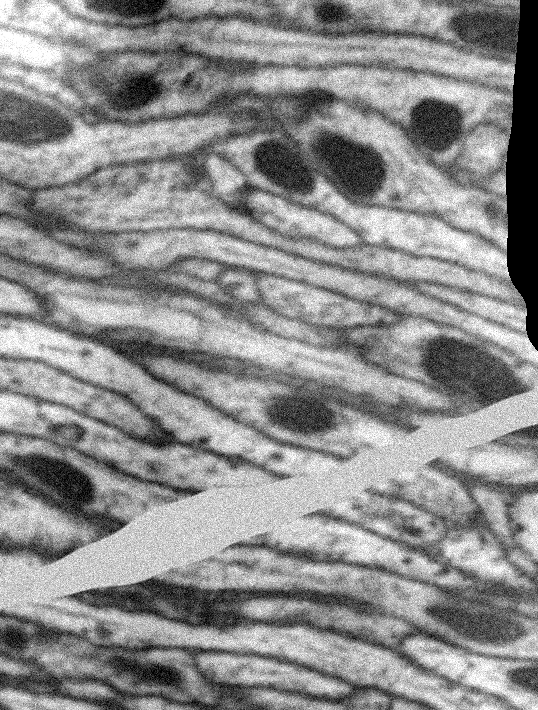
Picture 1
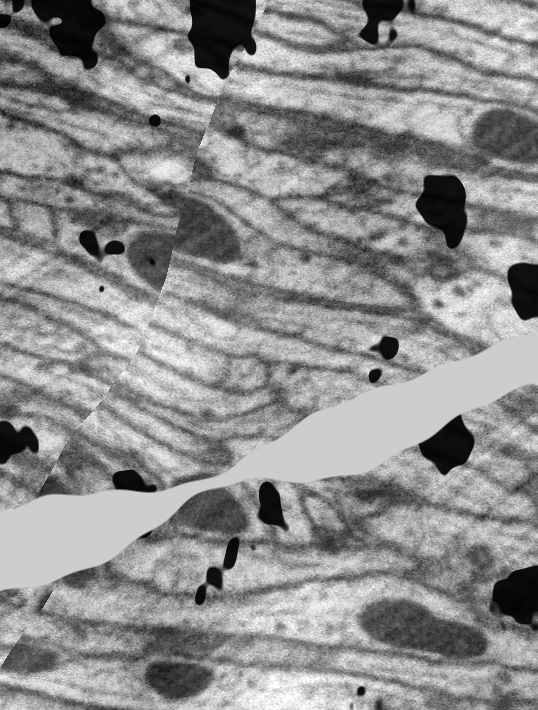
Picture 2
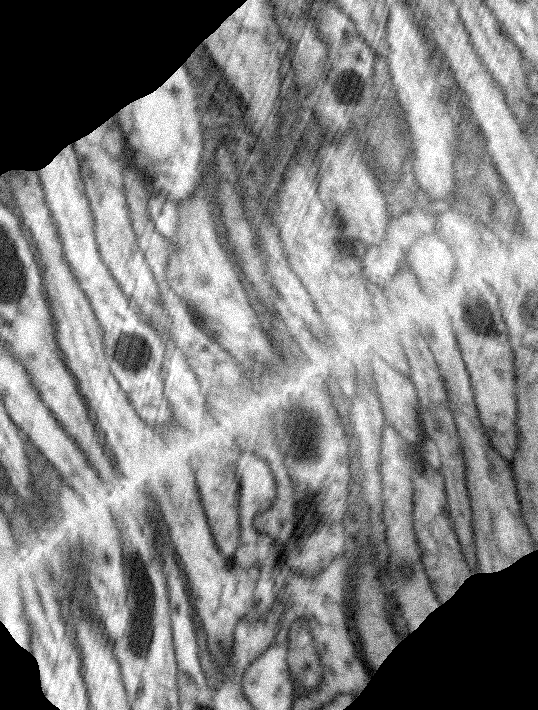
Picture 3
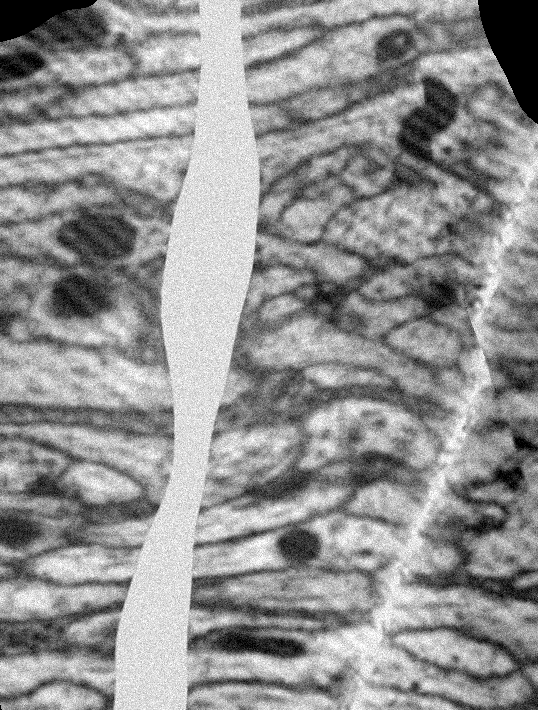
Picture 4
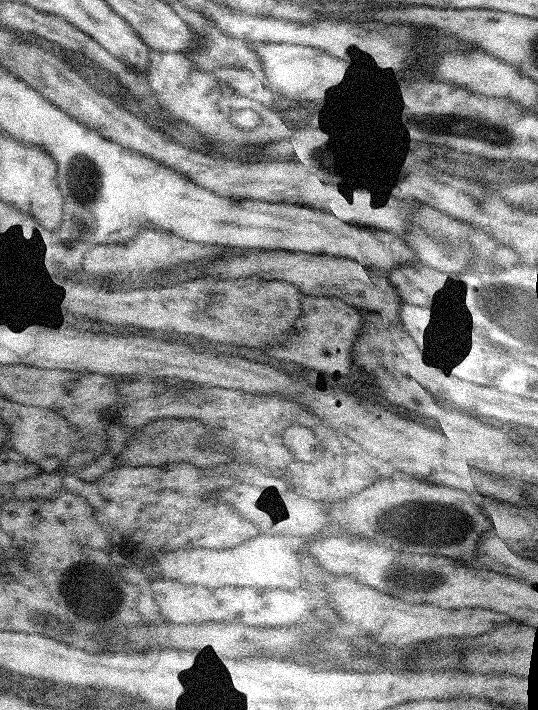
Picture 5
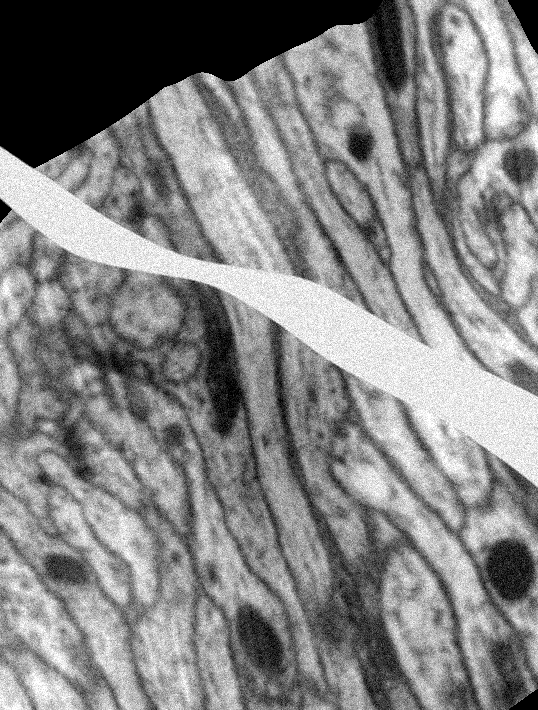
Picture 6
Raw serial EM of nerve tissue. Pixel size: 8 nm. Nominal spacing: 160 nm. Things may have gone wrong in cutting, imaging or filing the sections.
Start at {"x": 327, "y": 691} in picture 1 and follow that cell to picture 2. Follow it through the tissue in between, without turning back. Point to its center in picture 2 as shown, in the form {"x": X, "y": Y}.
{"x": 300, "y": 32}

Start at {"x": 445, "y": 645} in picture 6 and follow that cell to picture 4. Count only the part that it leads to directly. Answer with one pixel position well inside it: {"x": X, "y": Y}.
{"x": 97, "y": 485}

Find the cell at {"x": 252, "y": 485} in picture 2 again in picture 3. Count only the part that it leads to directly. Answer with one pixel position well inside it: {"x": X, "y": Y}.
{"x": 432, "y": 261}

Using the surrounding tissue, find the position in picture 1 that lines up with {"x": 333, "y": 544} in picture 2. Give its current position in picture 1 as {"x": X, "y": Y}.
{"x": 191, "y": 154}

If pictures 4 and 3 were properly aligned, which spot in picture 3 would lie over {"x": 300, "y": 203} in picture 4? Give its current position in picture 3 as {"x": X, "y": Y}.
{"x": 459, "y": 254}

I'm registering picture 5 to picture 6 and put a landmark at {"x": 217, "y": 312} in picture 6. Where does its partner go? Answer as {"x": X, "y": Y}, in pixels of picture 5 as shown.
{"x": 125, "y": 381}

